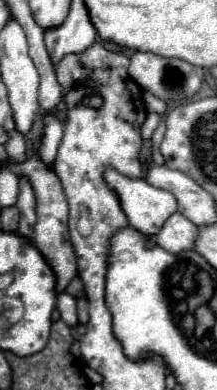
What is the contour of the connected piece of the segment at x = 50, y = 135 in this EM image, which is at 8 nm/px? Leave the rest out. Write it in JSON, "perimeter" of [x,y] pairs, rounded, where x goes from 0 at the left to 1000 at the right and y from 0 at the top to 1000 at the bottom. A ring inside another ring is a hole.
{"perimeter":[[[300,259],[263,264],[253,279],[198,285],[198,351],[171,382],[180,408],[207,418],[217,433],[244,433],[244,413],[263,397],[263,377],[290,351],[290,331],[309,315],[309,269]]]}

